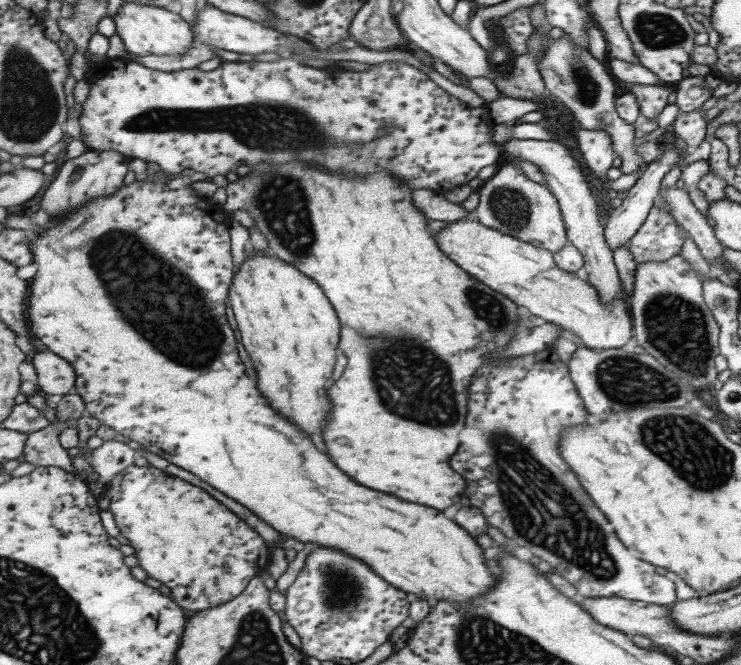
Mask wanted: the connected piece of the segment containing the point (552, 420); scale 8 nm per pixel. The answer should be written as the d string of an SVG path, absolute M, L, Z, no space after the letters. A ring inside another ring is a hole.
M555 347L521 356L513 360L511 368L485 366L477 372L477 380L473 380L473 392L469 396L469 424L465 424L465 432L461 432L461 452L453 456L453 468L457 468L457 472L469 480L467 496L471 494L473 506L481 508L488 522L499 528L504 536L513 538L519 546L529 548L535 556L549 562L555 572L578 588L582 597L619 597L645 604L670 606L676 600L671 580L655 573L656 566L633 558L621 546L611 524L583 492L577 474L571 472L571 466L561 458L559 442L567 424L578 426L589 420L569 365L561 362L558 355L555 356ZM477 468L487 468L487 478L499 484L485 486L485 478L481 478L479 482L483 486L477 486Z

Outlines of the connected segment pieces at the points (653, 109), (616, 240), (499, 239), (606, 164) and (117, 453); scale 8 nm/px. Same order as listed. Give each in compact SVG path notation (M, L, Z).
M613 77L614 82L621 88L627 88L627 93L631 93L638 104L638 109L645 118L651 121L656 120L660 110L666 105L667 95L674 90L674 83L659 84L652 88L645 88L643 85L623 82Z
M667 145L665 150L657 156L654 161L647 164L641 176L635 181L635 184L631 186L631 189L627 191L627 196L623 198L623 202L618 208L613 209L609 218L606 220L606 224L602 227L603 236L605 237L605 243L609 245L609 249L613 252L613 249L625 245L636 233L636 230L643 225L649 210L652 208L653 199L658 197L660 191L660 181L665 177L665 173L673 168L682 159L679 158L677 149L673 145Z
M478 218L448 223L435 236L441 250L477 280L504 293L519 306L577 335L588 349L620 349L633 335L632 314L623 296L604 304L589 281L558 267L553 252L485 226Z
M579 128L576 132L581 158L585 160L587 168L593 176L601 181L605 172L611 168L613 162L612 140L606 132L600 130L585 130Z
M105 441L103 446L93 449L91 467L98 473L98 480L89 482L92 492L99 496L106 492L108 484L125 468L135 464L135 449L123 442Z

